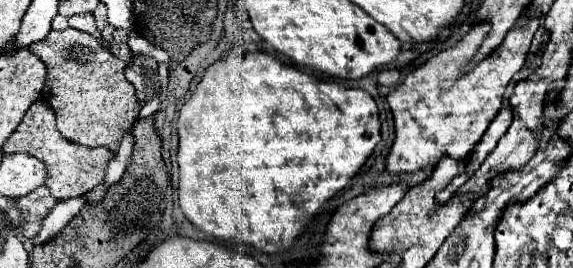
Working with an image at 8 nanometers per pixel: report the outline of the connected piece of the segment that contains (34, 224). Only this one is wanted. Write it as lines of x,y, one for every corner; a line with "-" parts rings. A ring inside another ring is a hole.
45,186
35,189
30,195
18,199
18,207
24,215
24,231
22,235
28,239
34,239
42,227
44,217
54,209
56,197
50,195
50,191

